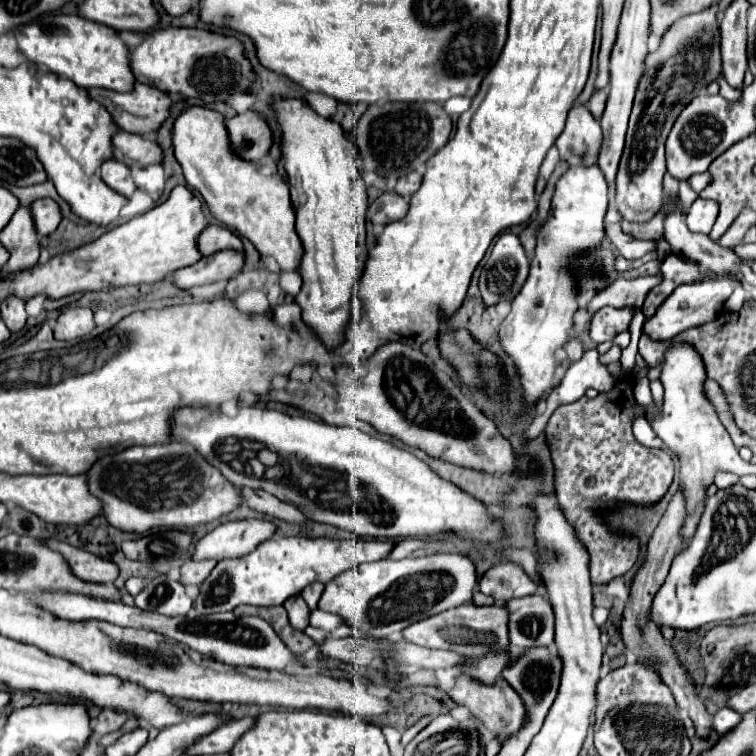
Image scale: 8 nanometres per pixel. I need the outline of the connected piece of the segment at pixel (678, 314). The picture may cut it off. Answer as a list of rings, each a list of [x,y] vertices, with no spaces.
[[[707,272],[699,282],[677,286],[675,292],[657,308],[657,312],[651,318],[645,320],[643,334],[649,336],[651,340],[665,342],[665,340],[671,340],[673,336],[681,334],[683,330],[689,330],[693,326],[701,326],[709,320],[715,320],[721,312],[723,302],[731,296],[731,292],[737,286],[741,286],[737,276],[733,276],[733,274],[715,274],[715,272]]]

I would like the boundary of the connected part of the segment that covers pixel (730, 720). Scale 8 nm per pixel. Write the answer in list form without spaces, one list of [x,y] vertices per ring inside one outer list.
[[[725,706],[725,708],[717,710],[717,714],[713,716],[713,730],[717,734],[727,734],[731,728],[735,728],[739,724],[739,720],[741,720],[741,714],[737,714],[735,710]]]

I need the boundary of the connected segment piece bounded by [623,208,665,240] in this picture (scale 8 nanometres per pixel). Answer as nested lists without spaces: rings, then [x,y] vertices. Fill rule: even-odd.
[[[661,208],[651,222],[647,224],[629,224],[629,222],[623,222],[623,230],[625,232],[631,232],[631,234],[637,234],[641,236],[643,240],[655,240],[663,234],[663,220],[665,220],[665,210]]]

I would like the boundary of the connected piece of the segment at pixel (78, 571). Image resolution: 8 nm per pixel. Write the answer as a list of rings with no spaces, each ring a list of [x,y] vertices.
[[[43,540],[45,546],[49,546],[51,550],[59,552],[65,562],[69,564],[71,572],[85,580],[85,582],[93,582],[93,584],[111,584],[117,576],[119,576],[119,568],[117,564],[109,562],[109,560],[101,560],[99,556],[91,554],[91,552],[85,552],[85,550],[79,550],[71,544],[65,544],[65,542],[59,542],[59,540]]]

